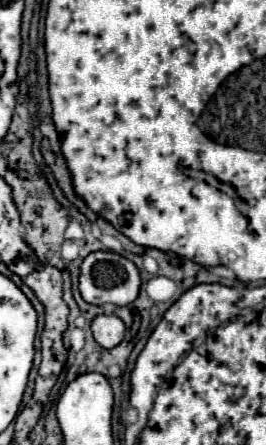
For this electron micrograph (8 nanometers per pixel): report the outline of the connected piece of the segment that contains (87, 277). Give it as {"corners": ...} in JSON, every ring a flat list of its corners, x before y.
{"corners":[[95,251,95,253,89,253,81,263,79,291,81,291,81,297,91,305,103,305,103,303,113,303,117,307,129,305,137,299,139,287,141,287,141,277,137,267,129,259,121,257,119,253]]}

